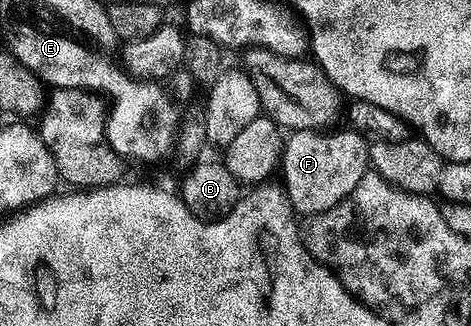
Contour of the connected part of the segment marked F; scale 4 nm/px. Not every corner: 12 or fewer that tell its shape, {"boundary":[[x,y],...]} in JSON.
{"boundary":[[354,129],[292,131],[281,183],[300,216],[357,189],[368,140]]}

